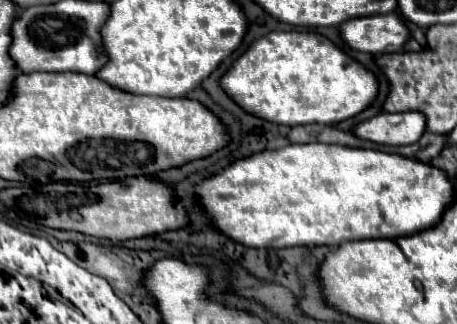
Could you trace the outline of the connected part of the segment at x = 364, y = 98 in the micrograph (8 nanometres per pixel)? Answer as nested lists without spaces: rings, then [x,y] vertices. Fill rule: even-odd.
[[[273,31],[265,37],[259,37],[251,47],[233,61],[231,69],[221,77],[221,89],[247,113],[253,117],[277,123],[277,125],[333,125],[355,117],[363,109],[371,105],[377,97],[379,85],[371,71],[367,71],[361,63],[343,53],[337,45],[333,45],[327,37],[317,33],[297,33],[297,31]]]

